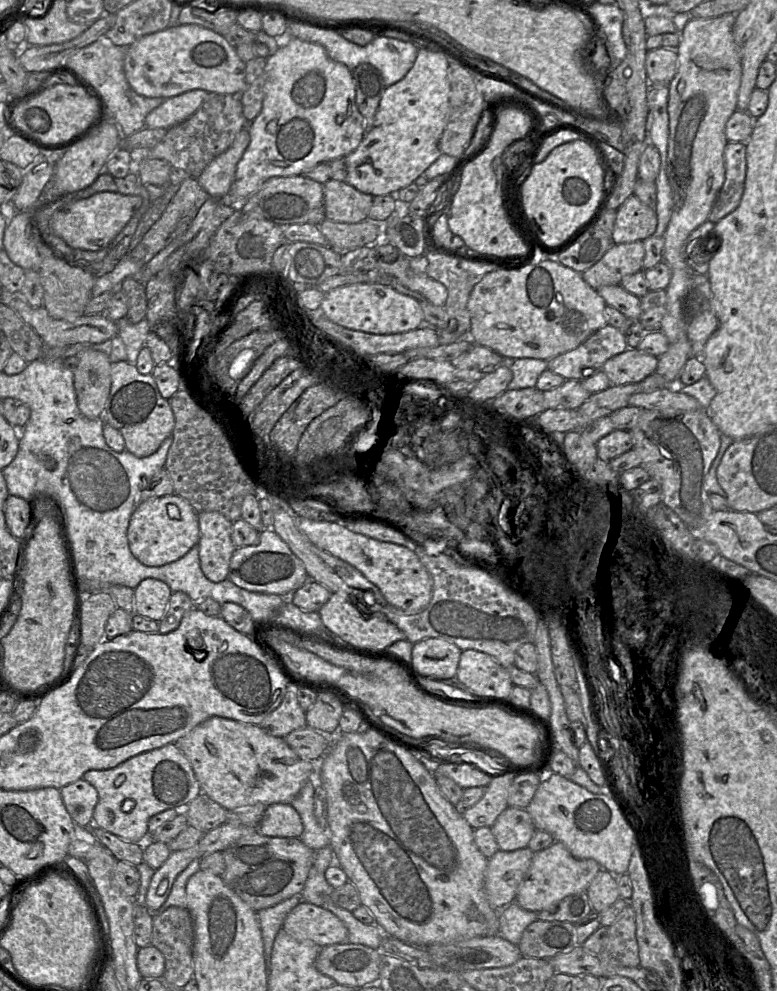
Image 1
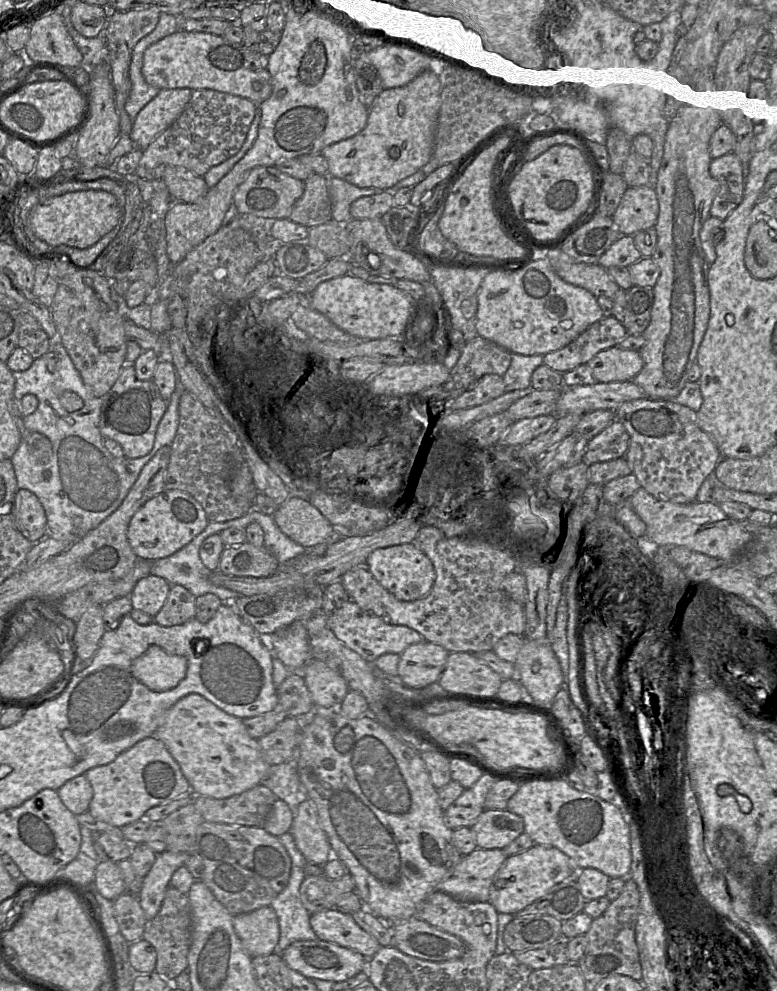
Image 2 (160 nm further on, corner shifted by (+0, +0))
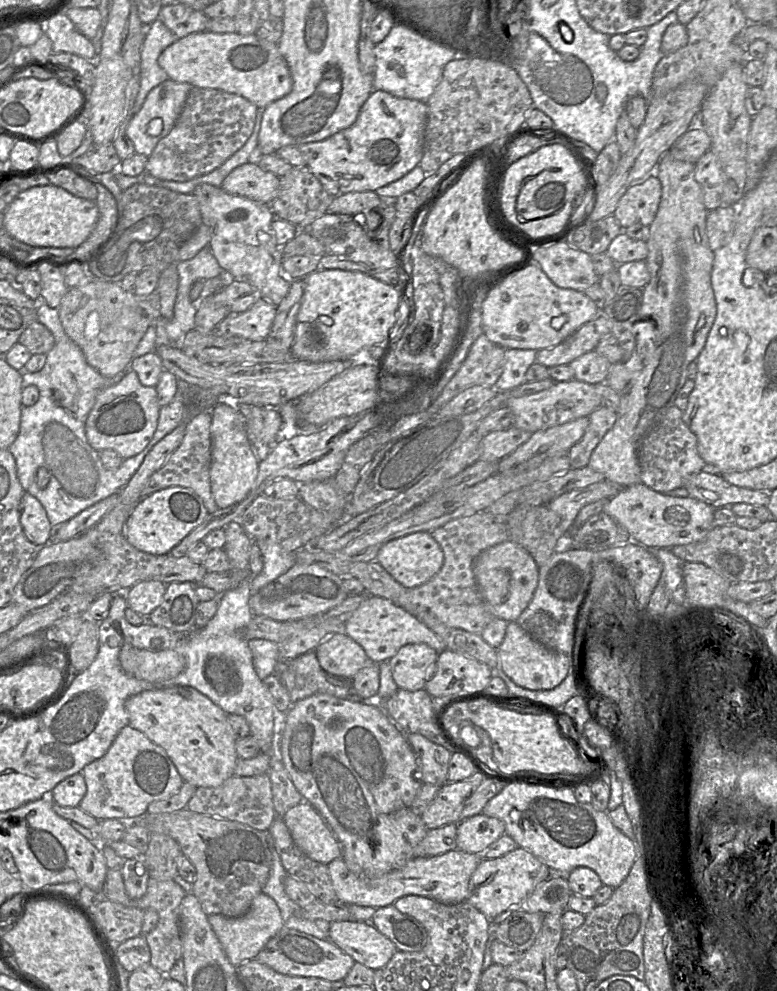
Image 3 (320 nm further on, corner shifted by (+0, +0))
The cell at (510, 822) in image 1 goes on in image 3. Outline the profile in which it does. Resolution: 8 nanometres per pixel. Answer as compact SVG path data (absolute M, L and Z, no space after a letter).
M477 814L457 825L457 849L480 854L490 844L505 834L505 824L493 817Z

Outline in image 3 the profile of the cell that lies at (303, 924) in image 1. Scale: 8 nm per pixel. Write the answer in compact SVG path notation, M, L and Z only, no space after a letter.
M337 921L329 925L328 939L357 963L377 970L398 951L370 922Z

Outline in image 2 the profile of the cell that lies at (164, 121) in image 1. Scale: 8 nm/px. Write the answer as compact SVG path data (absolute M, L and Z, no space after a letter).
M160 89L132 122L130 137L138 149L146 149L184 111L192 95L192 89Z

